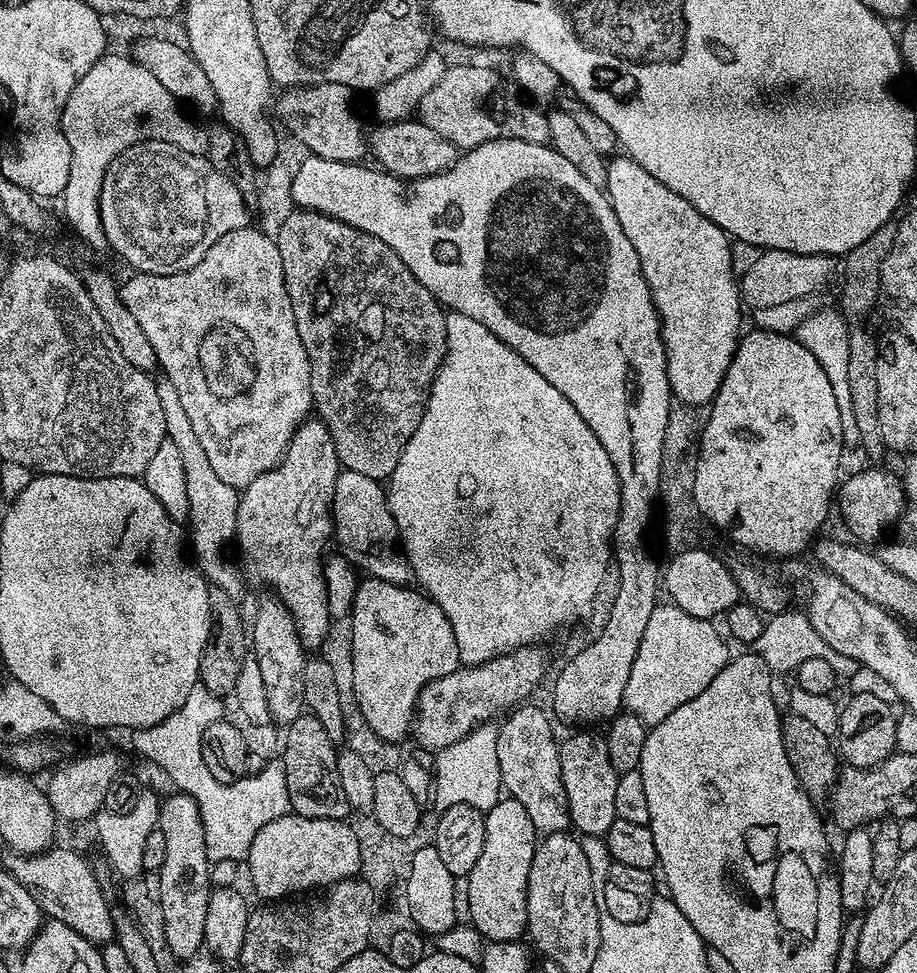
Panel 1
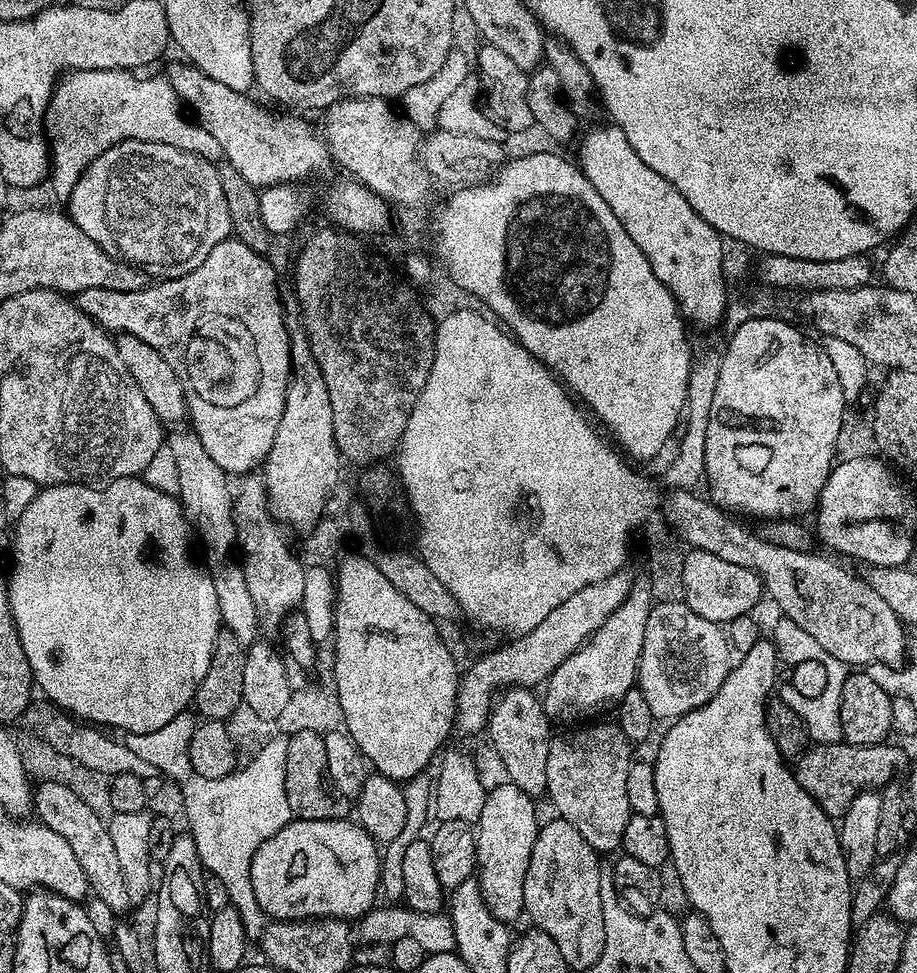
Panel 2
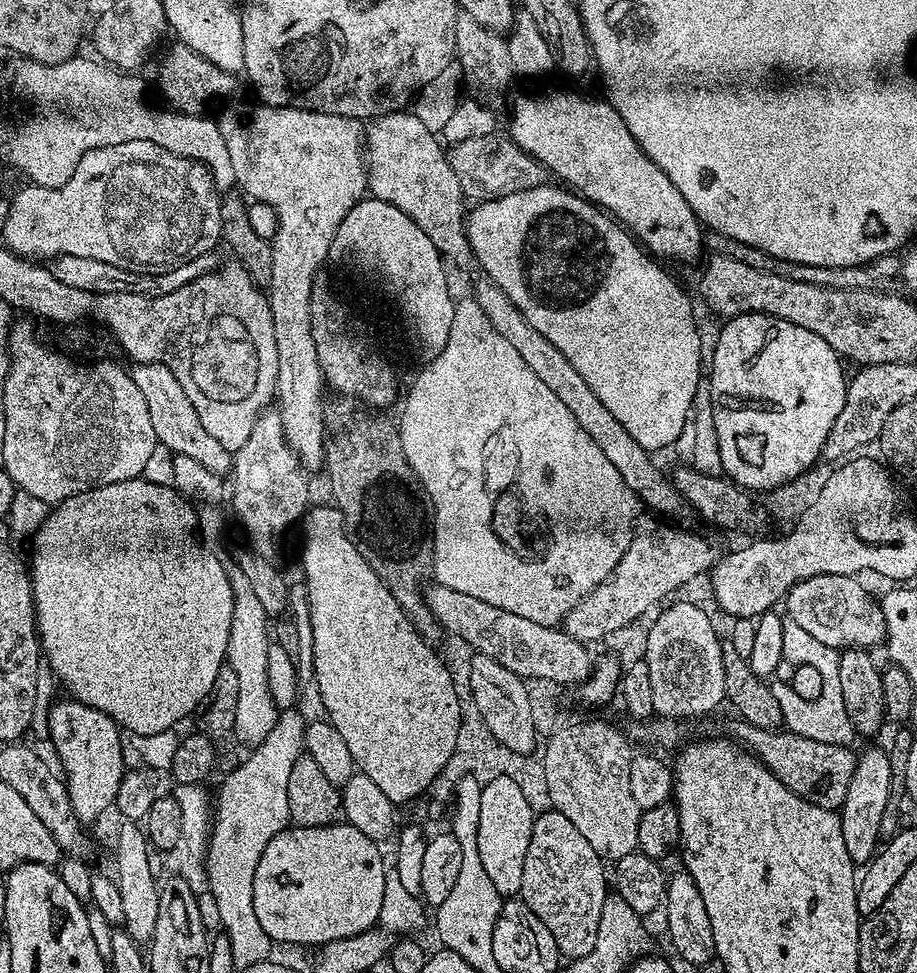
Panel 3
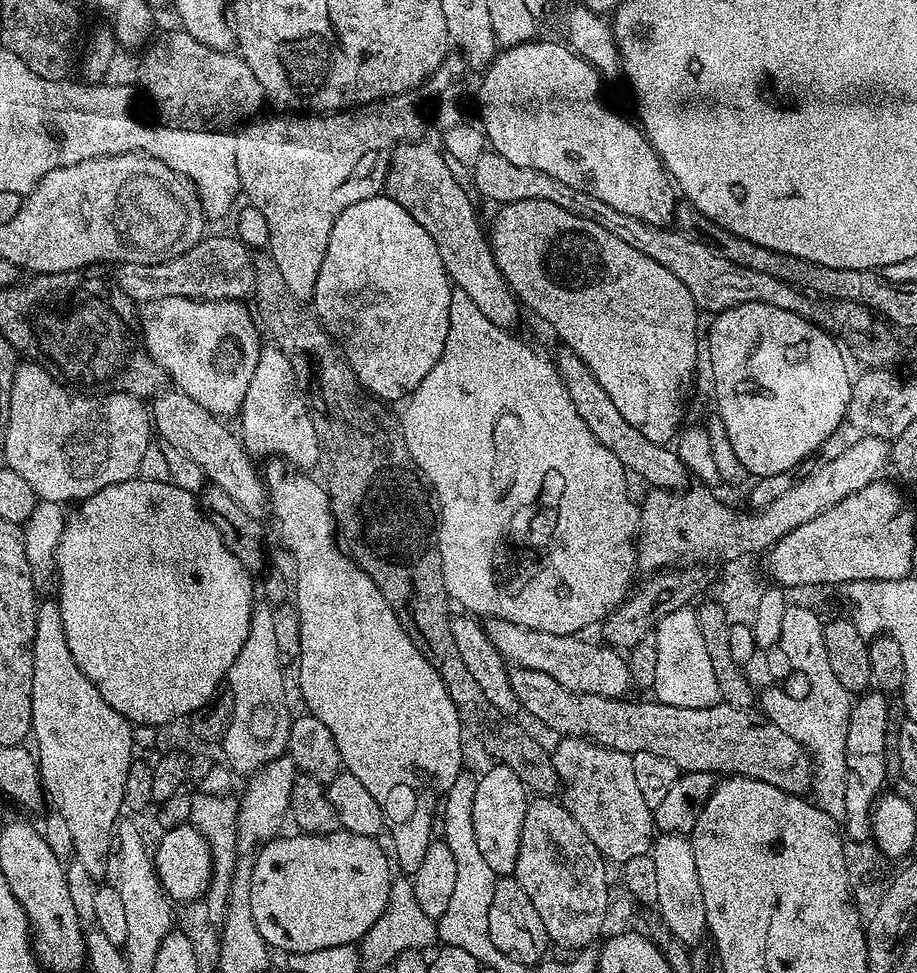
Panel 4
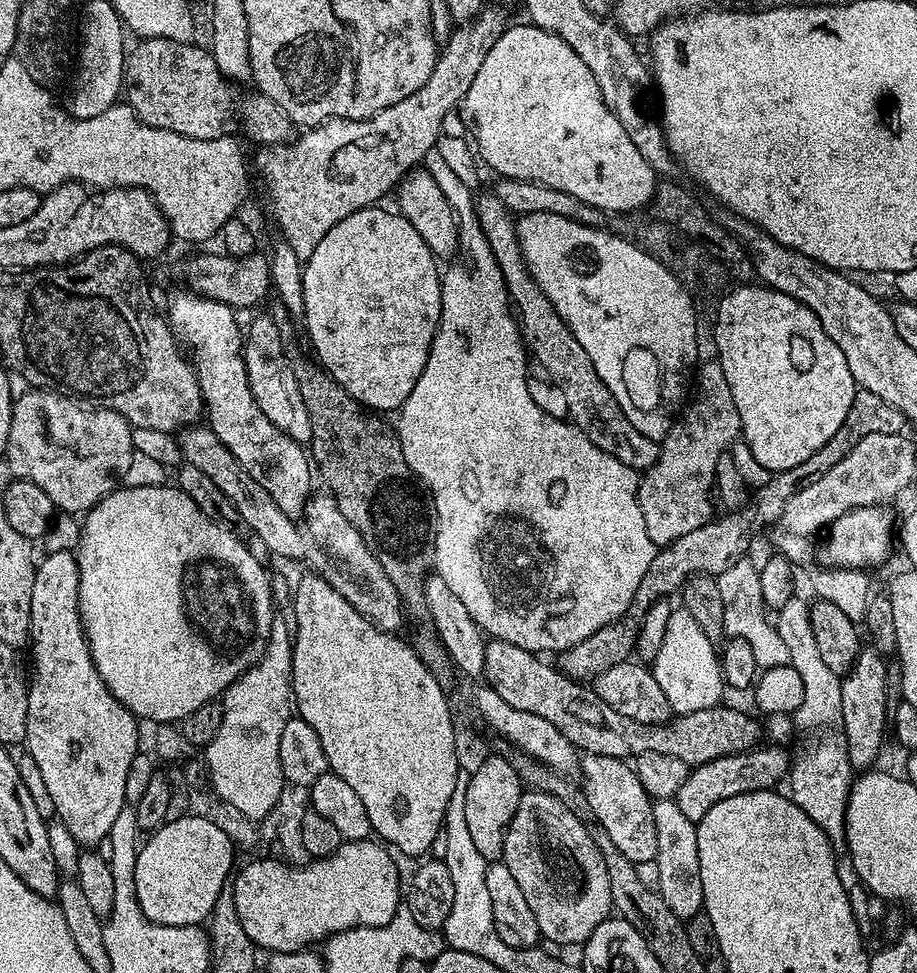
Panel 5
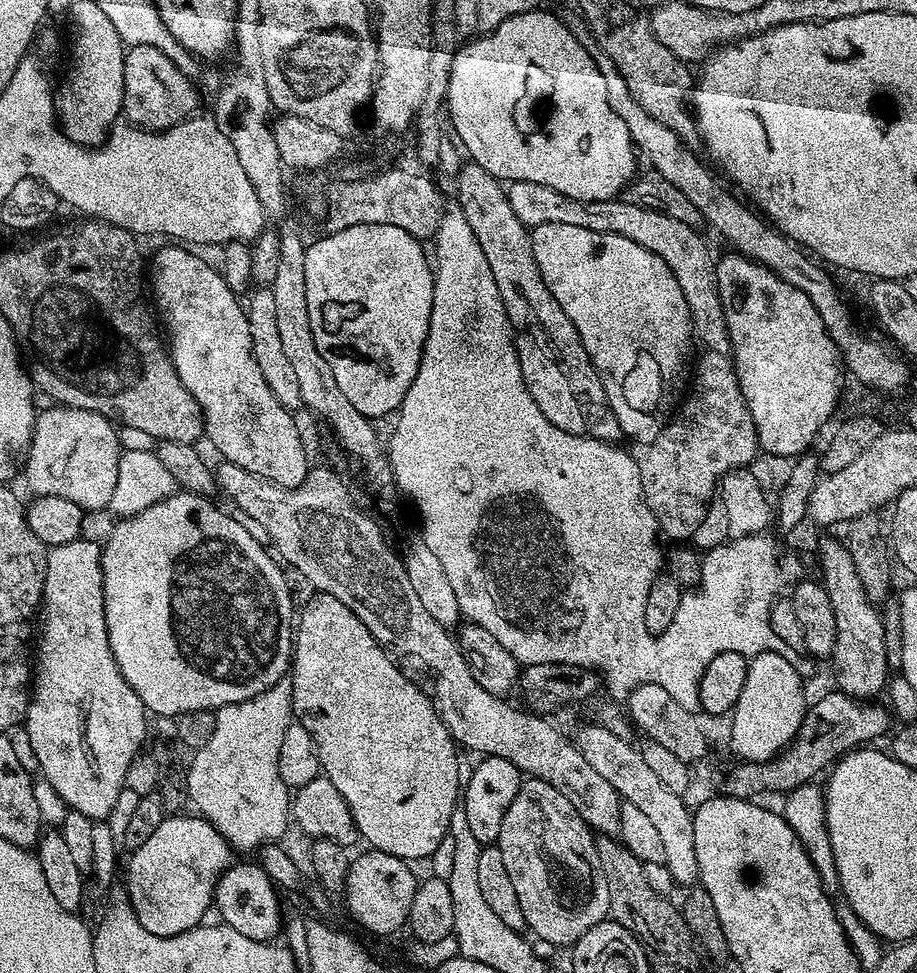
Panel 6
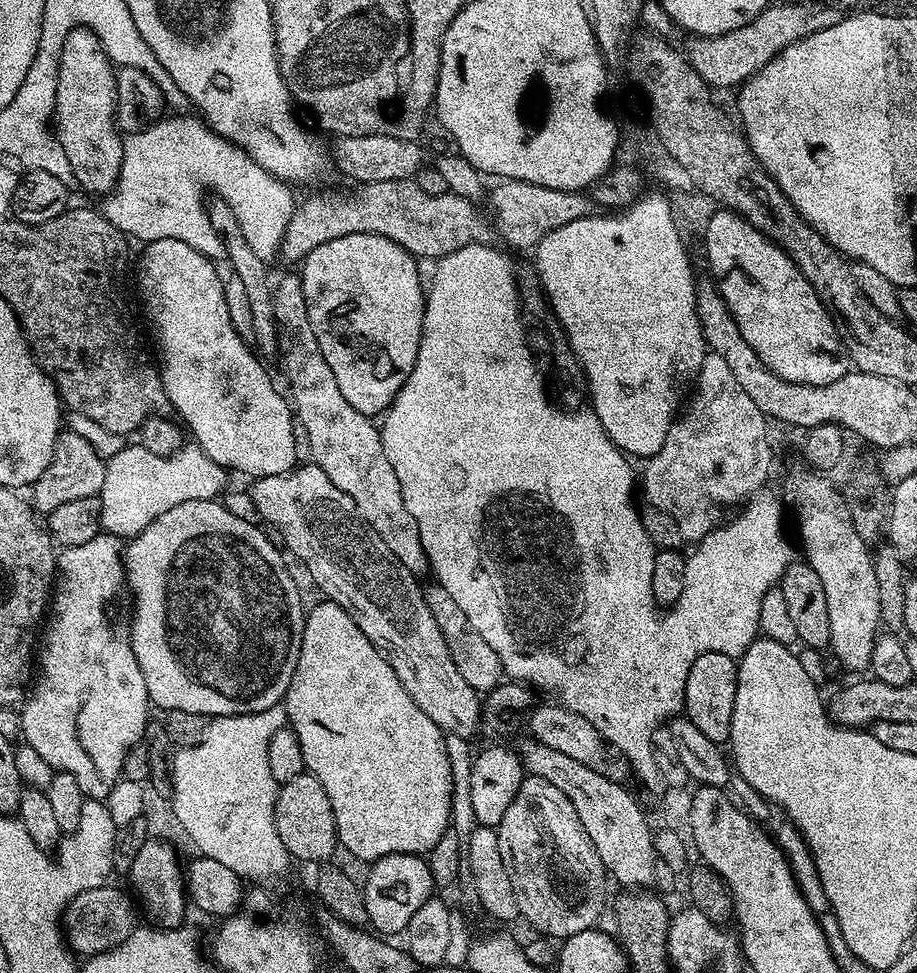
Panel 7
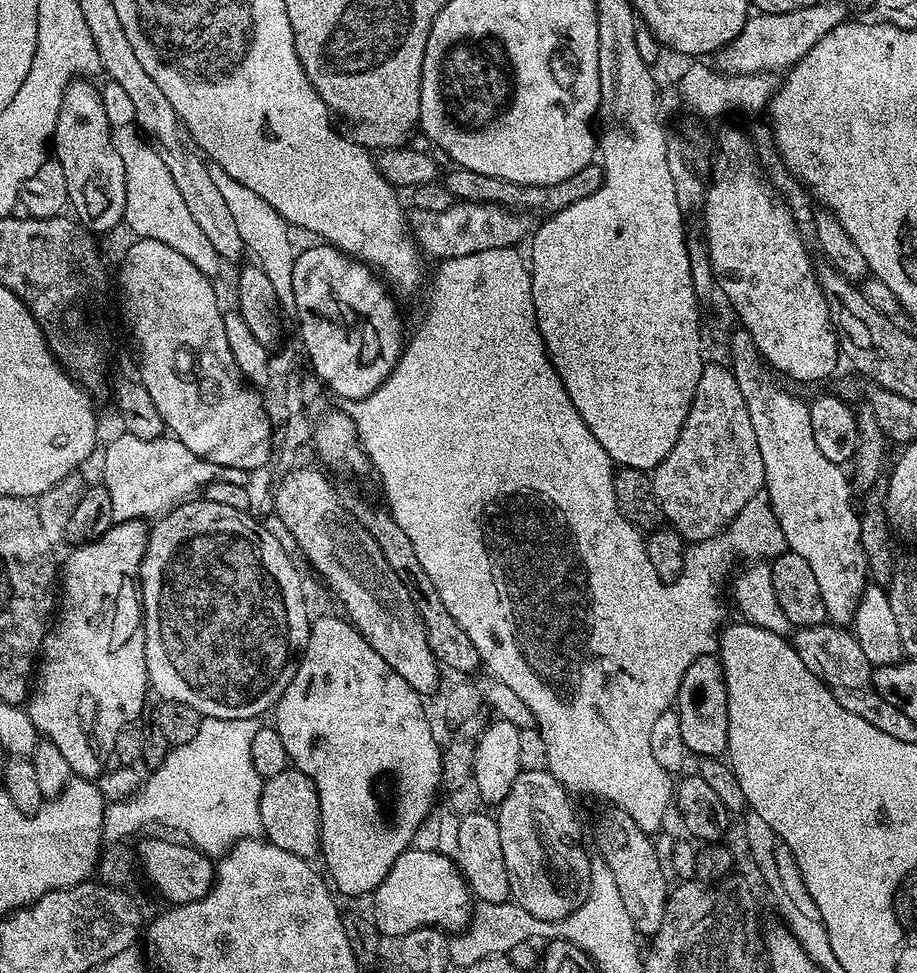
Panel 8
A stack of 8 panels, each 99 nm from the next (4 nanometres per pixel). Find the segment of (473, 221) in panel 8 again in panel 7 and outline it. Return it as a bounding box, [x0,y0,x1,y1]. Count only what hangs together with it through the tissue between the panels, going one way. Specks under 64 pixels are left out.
[279,179,594,262]

